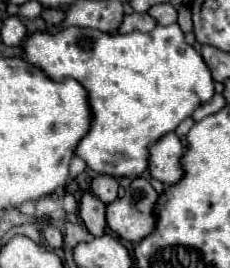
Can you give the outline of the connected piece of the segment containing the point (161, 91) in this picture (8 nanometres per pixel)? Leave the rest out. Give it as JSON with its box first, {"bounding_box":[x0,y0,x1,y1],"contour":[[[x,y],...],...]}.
{"bounding_box":[23,24,213,176],"contour":[[[179,24],[157,26],[151,32],[129,32],[109,36],[107,32],[93,32],[93,28],[61,28],[53,36],[49,32],[33,32],[23,44],[23,58],[33,68],[41,68],[51,80],[73,78],[87,90],[91,126],[89,132],[79,140],[75,156],[85,160],[85,164],[107,176],[139,176],[147,170],[147,146],[159,140],[163,134],[173,132],[179,122],[193,114],[197,104],[211,100],[213,78],[203,62],[201,54],[189,46],[183,38]]]}

